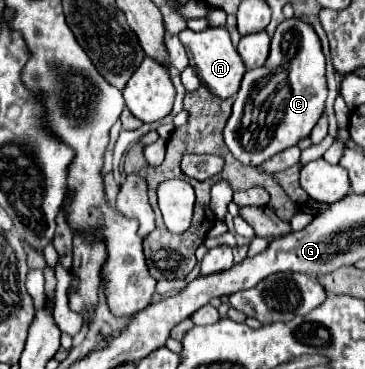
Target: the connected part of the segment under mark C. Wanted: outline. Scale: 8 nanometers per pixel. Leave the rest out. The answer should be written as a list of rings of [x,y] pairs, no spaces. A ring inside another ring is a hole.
[[[296,16],[288,18],[278,24],[272,36],[266,64],[244,74],[232,116],[224,128],[224,142],[242,164],[260,166],[276,152],[296,146],[300,138],[310,134],[324,112],[326,94],[326,62],[316,32],[312,24]]]

